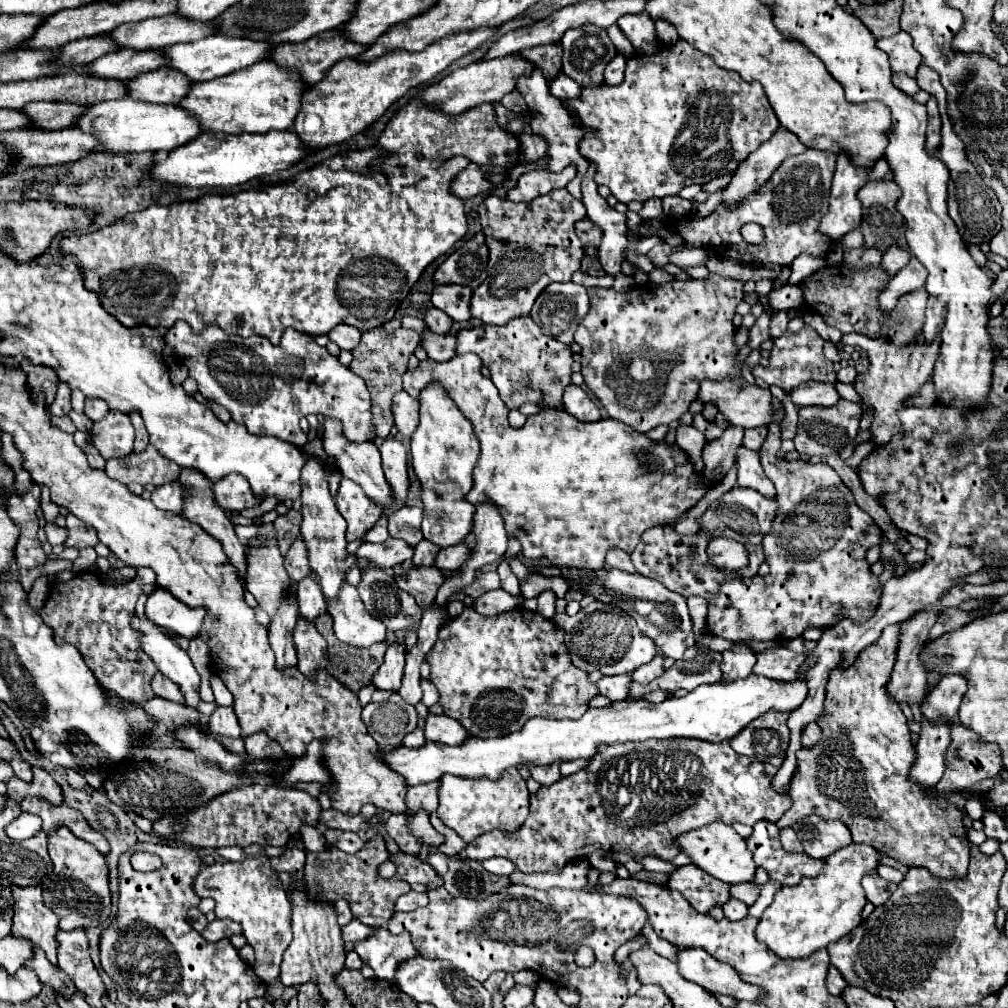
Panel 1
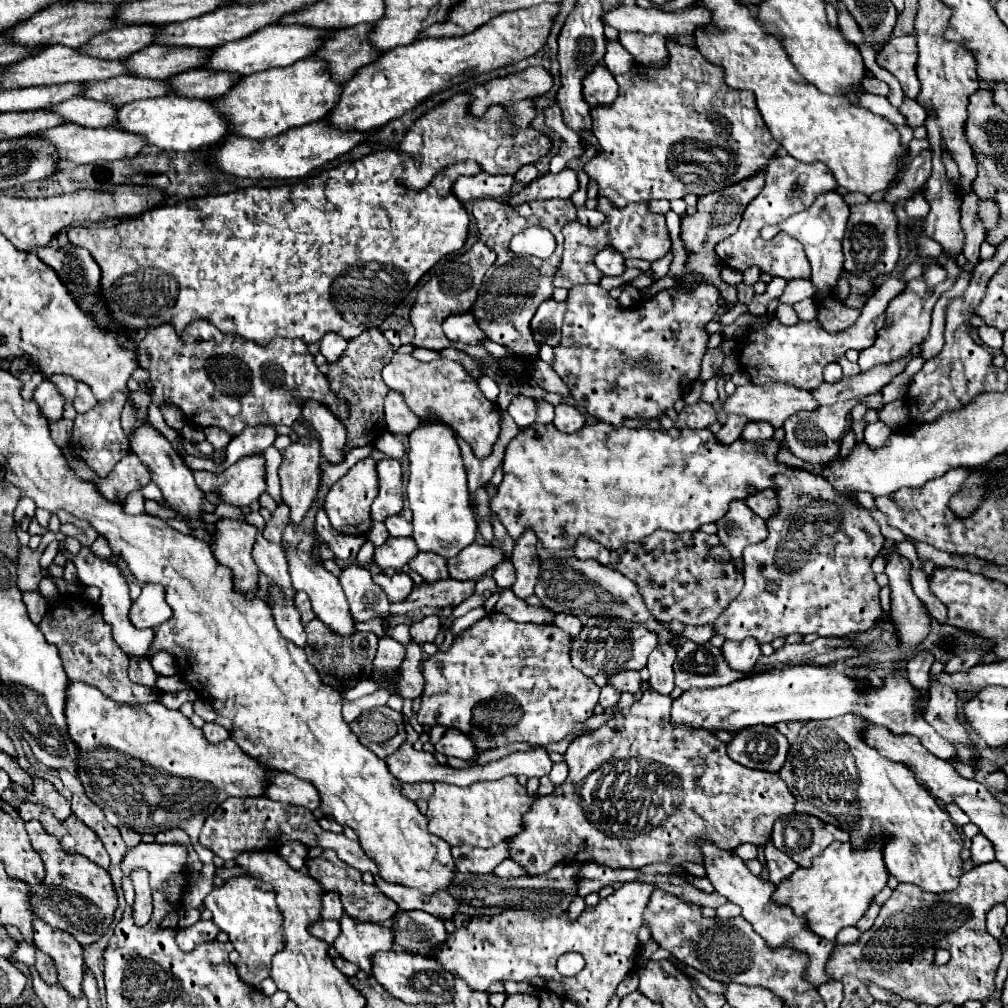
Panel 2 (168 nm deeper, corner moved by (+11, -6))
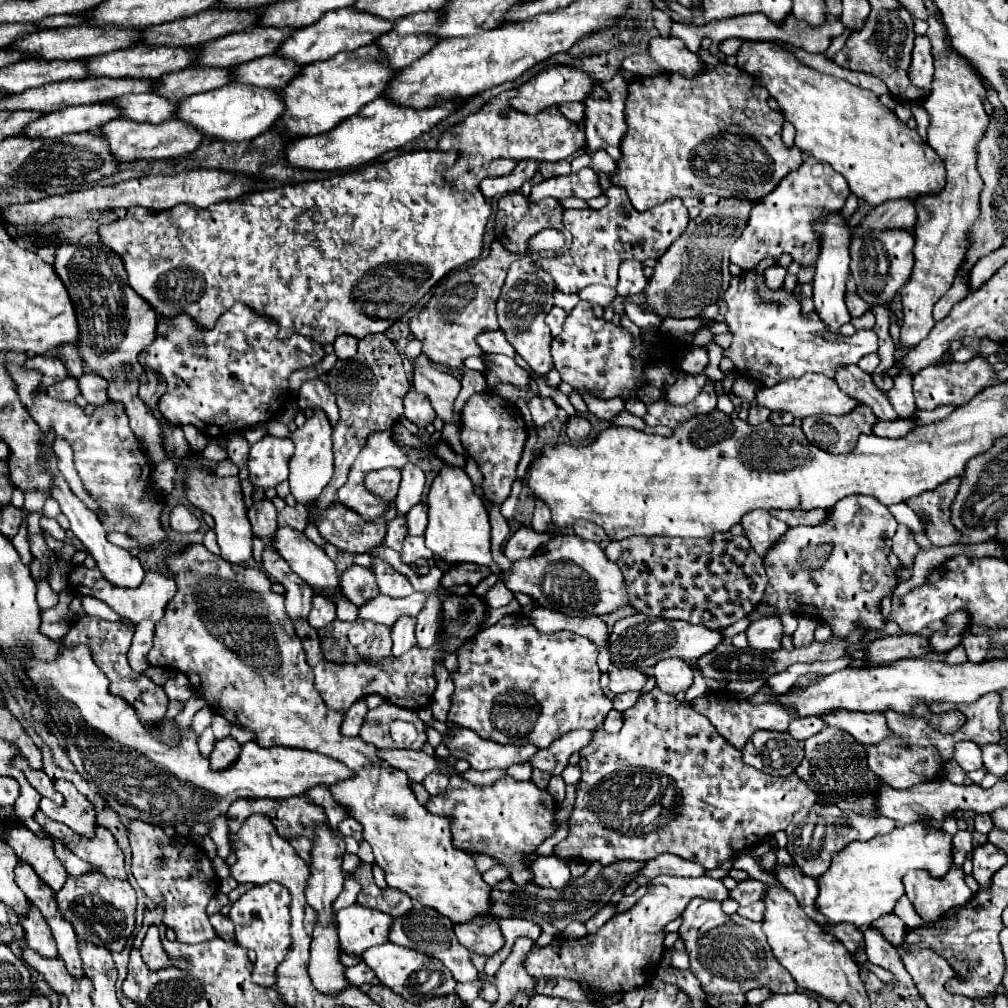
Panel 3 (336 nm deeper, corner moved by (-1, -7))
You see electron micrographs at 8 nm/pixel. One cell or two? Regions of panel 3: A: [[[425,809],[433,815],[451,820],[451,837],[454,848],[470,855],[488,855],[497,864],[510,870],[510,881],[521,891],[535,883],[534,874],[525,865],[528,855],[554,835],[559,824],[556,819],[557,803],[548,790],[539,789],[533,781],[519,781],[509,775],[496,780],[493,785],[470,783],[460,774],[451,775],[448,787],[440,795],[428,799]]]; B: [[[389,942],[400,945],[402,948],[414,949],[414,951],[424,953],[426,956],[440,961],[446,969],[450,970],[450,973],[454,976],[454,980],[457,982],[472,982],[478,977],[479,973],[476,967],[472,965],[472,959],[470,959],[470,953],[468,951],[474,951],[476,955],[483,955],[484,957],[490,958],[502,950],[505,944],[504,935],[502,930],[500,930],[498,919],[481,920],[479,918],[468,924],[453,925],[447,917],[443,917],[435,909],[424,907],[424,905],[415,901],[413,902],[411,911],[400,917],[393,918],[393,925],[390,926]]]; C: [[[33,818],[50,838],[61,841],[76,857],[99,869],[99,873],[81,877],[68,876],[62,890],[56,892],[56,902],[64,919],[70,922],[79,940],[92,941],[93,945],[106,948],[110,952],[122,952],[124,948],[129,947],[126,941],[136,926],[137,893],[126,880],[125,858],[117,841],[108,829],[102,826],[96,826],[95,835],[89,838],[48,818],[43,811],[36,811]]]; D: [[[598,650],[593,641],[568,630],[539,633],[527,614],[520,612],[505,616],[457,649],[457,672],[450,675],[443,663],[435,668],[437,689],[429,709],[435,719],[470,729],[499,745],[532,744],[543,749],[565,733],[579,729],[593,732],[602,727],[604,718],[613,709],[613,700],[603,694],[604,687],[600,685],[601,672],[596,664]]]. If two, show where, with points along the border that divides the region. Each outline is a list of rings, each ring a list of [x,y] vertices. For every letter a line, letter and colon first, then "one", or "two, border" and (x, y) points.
A: one
B: two, border (453, 925), (455, 937), (468, 950)
C: two, border (99, 872), (110, 877), (125, 880)
D: two, border (451, 675), (454, 687), (447, 710), (447, 721)

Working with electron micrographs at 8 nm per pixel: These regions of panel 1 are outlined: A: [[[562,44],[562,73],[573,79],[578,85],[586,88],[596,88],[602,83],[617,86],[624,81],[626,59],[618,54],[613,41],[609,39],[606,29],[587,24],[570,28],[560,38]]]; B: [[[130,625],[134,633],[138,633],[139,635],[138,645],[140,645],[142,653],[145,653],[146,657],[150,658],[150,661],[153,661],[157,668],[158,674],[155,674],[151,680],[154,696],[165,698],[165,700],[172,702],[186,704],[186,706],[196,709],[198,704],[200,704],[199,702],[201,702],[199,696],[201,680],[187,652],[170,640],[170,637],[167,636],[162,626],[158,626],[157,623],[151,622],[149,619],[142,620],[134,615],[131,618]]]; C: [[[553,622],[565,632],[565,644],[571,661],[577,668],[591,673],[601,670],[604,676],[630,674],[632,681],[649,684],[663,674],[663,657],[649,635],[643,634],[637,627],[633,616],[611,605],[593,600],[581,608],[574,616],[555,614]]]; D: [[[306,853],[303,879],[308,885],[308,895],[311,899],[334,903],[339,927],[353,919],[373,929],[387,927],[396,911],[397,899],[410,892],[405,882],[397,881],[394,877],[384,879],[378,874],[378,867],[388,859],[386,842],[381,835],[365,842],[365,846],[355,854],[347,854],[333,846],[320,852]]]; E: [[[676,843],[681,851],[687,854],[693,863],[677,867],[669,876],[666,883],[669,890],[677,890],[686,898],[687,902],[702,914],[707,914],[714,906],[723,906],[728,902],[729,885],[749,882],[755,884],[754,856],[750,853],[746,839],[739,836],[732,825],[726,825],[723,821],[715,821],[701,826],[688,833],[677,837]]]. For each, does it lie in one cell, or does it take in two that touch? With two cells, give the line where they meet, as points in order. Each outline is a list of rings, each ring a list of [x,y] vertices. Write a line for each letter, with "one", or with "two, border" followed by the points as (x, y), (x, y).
A: two, border (617, 53), (604, 68), (604, 82)
B: two, border (158, 673), (162, 673), (176, 684), (183, 695), (185, 703)
C: two, border (660, 654), (652, 660), (638, 665), (629, 673)
D: two, border (334, 903), (339, 898), (343, 898), (349, 904), (350, 912), (354, 918)
E: two, border (693, 864), (720, 881), (725, 881), (729, 884)

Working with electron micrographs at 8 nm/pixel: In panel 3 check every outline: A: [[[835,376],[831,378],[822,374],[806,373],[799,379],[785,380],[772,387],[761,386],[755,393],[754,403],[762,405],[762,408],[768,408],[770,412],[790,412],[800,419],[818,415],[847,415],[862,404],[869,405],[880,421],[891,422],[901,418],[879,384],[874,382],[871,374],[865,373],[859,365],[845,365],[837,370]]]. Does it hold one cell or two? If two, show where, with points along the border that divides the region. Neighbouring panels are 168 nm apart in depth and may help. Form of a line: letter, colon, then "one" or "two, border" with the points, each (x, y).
A: two, border (833, 377), (843, 392), (853, 396), (862, 403)

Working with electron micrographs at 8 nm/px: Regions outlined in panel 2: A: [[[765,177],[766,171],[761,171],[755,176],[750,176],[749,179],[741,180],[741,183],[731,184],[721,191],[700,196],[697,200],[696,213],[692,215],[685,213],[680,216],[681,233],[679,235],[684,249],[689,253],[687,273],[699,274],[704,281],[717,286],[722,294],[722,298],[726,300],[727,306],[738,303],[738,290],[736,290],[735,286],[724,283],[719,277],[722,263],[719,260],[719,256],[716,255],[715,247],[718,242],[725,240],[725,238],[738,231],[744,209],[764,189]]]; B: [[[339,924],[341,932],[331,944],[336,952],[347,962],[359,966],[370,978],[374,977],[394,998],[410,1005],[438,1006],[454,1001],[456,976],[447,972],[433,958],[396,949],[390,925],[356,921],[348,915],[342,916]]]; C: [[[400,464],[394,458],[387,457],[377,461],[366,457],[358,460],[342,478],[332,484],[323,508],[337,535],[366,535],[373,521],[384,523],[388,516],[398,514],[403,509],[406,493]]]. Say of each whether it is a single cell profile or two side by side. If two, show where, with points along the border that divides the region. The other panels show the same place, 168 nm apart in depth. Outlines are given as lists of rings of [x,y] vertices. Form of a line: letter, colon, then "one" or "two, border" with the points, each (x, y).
A: one
B: two, border (395, 949), (378, 951), (370, 958), (373, 976)
C: two, border (377, 461), (375, 471), (378, 491), (370, 504), (370, 516), (373, 520)

